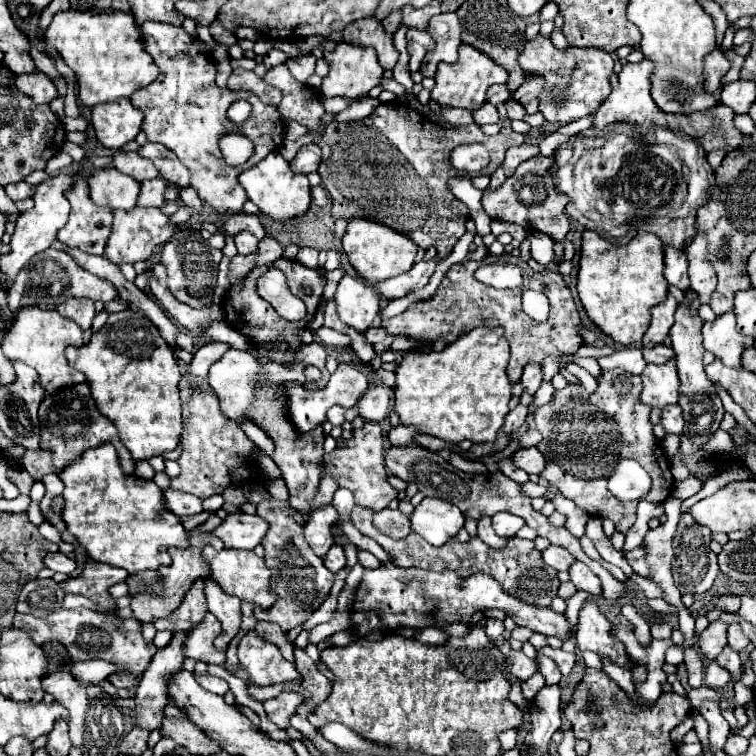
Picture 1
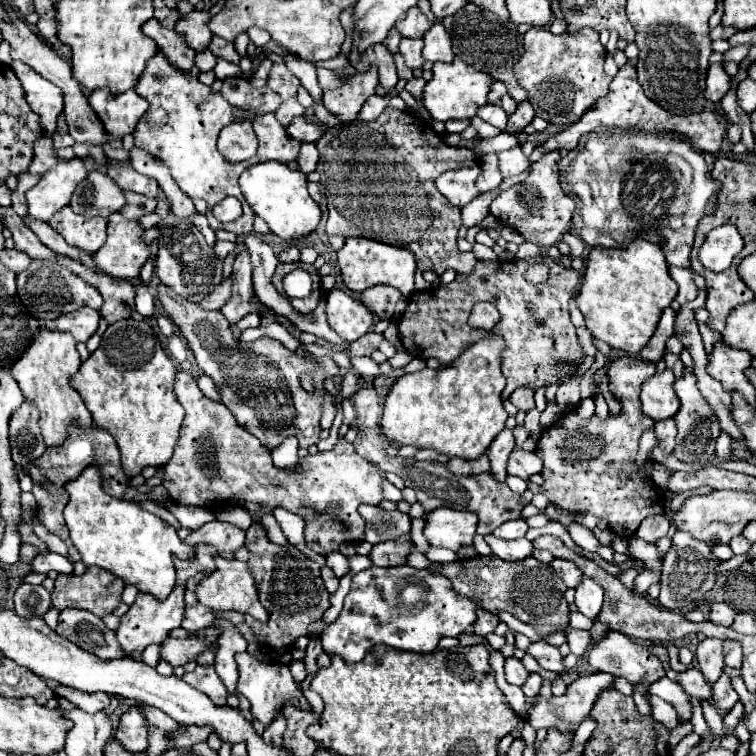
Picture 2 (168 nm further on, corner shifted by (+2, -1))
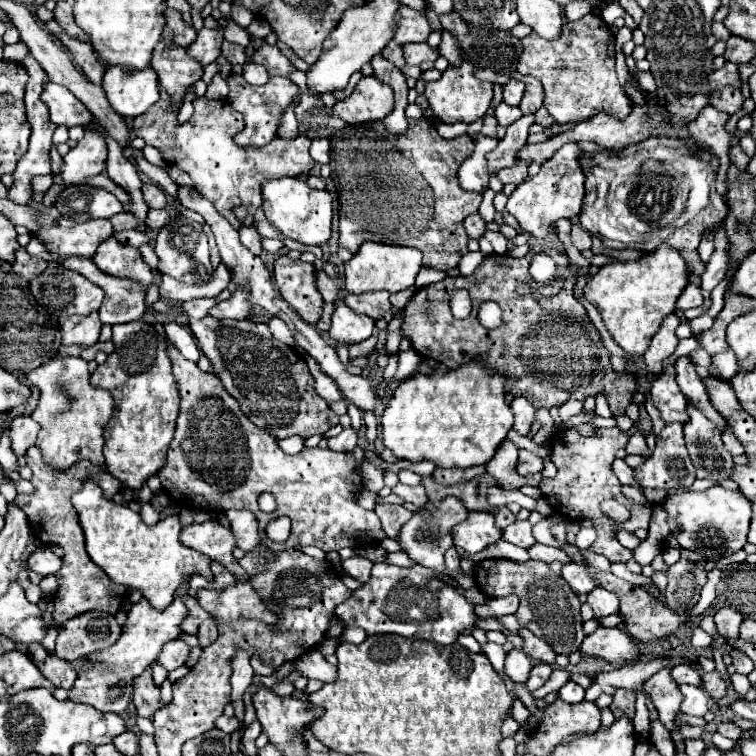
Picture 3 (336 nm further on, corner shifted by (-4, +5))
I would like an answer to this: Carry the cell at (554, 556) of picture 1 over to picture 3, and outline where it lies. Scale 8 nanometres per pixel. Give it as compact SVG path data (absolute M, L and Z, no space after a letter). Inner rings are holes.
M568 562L562 566L562 578L570 584L570 588L576 594L588 594L596 586L594 580L588 576L586 568L576 564L576 562Z

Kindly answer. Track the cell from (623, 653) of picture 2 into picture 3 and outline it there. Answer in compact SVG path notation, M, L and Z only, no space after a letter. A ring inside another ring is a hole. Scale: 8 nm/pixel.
M670 668L658 670L650 678L650 682L644 684L644 692L650 694L650 700L658 710L660 722L672 732L674 730L674 714L680 712L682 694L678 694L678 684L674 682Z

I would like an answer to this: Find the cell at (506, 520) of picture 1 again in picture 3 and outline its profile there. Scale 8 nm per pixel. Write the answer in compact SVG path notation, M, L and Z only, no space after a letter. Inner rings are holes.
M524 520L524 522L514 522L514 524L506 526L506 528L502 530L502 538L504 538L506 542L512 542L512 544L522 546L522 548L530 548L530 546L536 542L534 536L532 536L532 524L530 524L528 520Z

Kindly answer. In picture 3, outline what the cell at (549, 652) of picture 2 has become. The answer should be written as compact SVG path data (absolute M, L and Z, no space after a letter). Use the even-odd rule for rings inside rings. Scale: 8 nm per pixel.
M526 628L520 632L520 636L522 636L522 640L524 640L524 648L522 648L522 650L524 650L530 658L534 658L534 660L538 660L538 662L554 664L556 652L552 650L552 646L550 646L546 640L538 638L536 634L532 634L532 632L526 630Z

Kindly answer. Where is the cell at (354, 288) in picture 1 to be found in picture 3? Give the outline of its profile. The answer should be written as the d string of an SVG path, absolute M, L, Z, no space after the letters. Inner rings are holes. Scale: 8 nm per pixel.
M344 300L334 302L332 312L332 326L330 326L330 338L334 342L346 342L356 344L374 334L376 322L364 314L356 314L352 308L344 304Z

